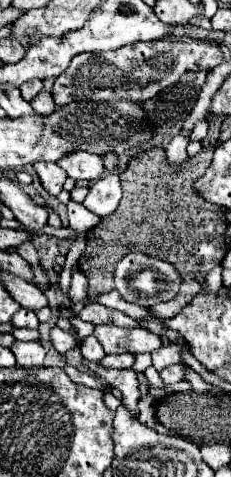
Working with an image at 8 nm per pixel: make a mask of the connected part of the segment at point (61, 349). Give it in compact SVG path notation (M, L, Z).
M52 327L52 329L50 329L50 341L52 341L52 347L54 347L58 353L66 353L66 351L70 351L72 347L76 347L76 339L74 339L70 333L62 331L60 327Z

